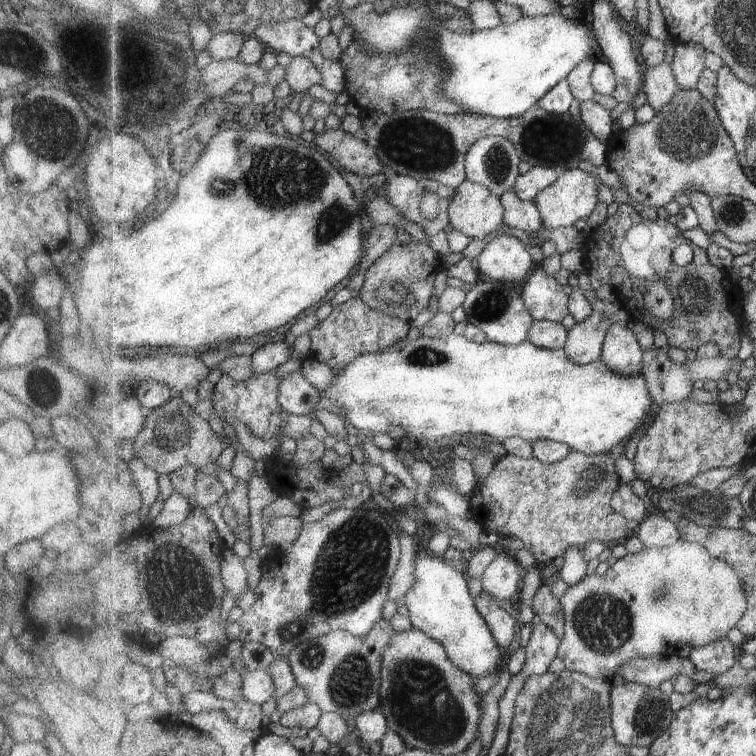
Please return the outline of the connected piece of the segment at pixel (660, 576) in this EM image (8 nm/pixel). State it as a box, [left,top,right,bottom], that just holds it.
[558,538,748,679]

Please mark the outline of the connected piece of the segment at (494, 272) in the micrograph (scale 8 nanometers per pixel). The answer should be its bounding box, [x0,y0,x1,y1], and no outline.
[477,235,537,286]

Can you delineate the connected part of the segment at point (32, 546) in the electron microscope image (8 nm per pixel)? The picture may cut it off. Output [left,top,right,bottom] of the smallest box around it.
[3,539,44,577]

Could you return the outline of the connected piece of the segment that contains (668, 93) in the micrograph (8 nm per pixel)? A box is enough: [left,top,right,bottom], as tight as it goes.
[642,62,680,112]

